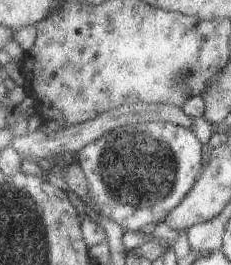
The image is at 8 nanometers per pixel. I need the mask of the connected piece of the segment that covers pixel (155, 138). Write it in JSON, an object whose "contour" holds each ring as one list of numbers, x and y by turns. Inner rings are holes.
{"contour":[[163,120,141,122,135,127,127,127,106,135,79,153,80,163,92,189,91,205,103,217,114,219,124,231,142,231,149,223,167,223,172,211,192,193,201,177,206,147,191,129]]}

